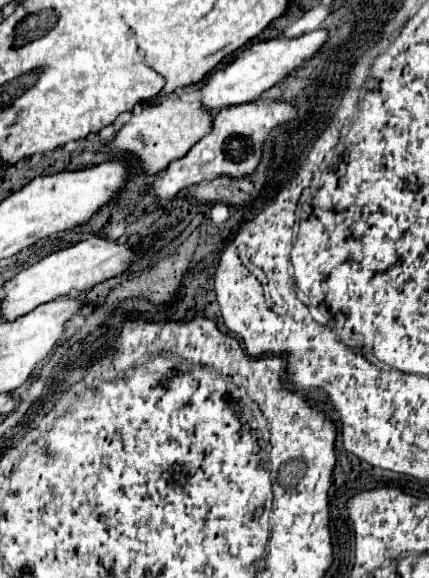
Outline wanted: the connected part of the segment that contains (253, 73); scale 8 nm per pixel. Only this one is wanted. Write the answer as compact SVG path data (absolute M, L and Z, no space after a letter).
M315 29L299 37L275 37L269 41L253 43L251 47L243 49L235 57L235 61L231 61L225 69L217 69L207 77L201 89L203 105L207 109L219 111L229 105L239 105L239 103L259 99L267 89L271 89L273 85L283 81L287 75L297 71L307 59L315 57L321 51L321 47L327 43L327 37L329 37L327 29Z

